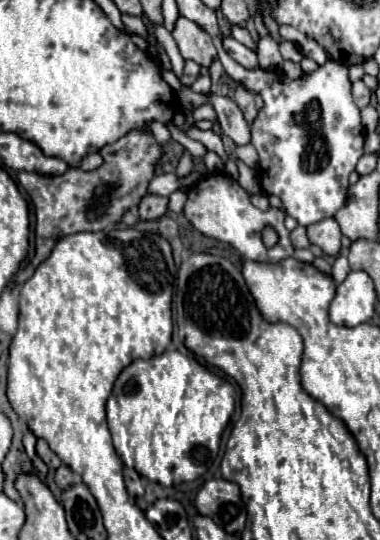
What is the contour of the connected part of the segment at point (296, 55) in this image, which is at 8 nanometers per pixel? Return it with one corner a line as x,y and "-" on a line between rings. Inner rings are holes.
281,41
279,43
279,51
281,51
281,57
283,59
295,61
295,63
299,63
303,59
303,55
299,53
299,47
295,43
291,43
291,41

